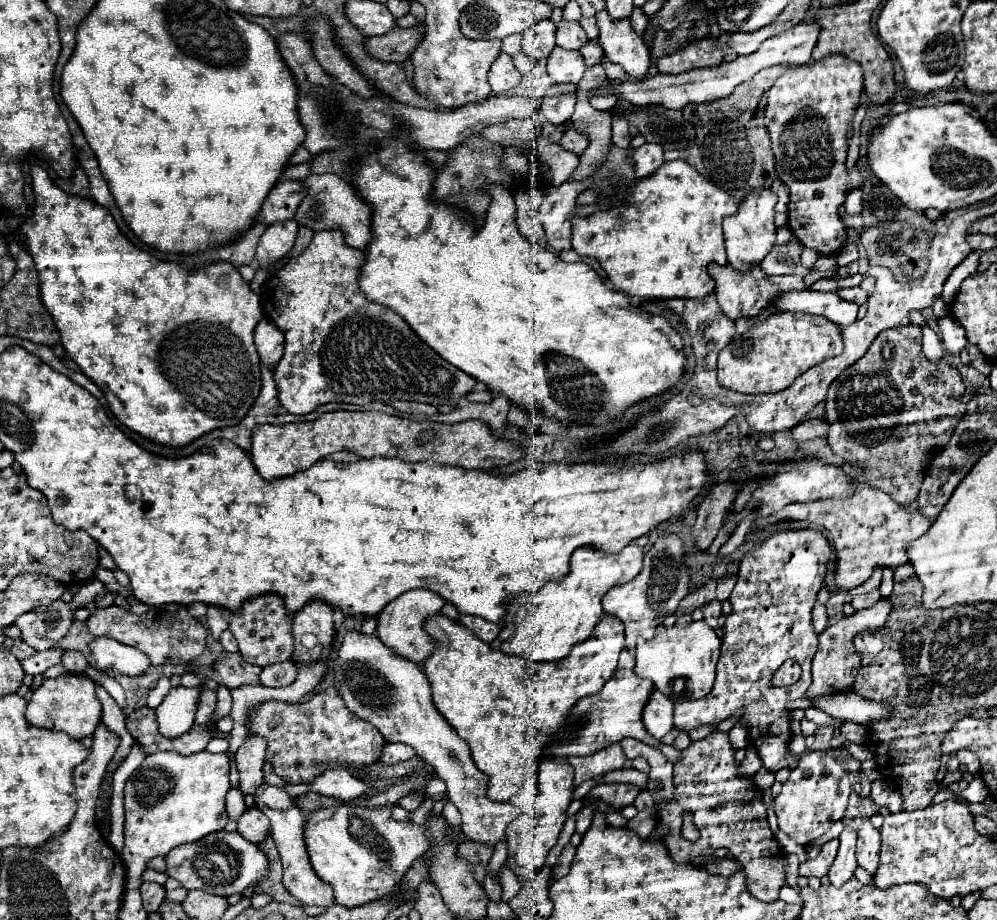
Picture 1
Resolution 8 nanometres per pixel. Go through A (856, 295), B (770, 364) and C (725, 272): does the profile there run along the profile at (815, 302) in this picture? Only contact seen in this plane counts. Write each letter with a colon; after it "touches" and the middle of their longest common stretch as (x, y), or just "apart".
A: touches (846, 299)
B: touches (812, 314)
C: touches (773, 300)

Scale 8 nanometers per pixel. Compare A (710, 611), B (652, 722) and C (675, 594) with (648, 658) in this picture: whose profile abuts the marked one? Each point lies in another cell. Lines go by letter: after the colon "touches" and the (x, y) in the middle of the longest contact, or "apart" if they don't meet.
A: touches (708, 623)
B: touches (664, 694)
C: touches (641, 638)

